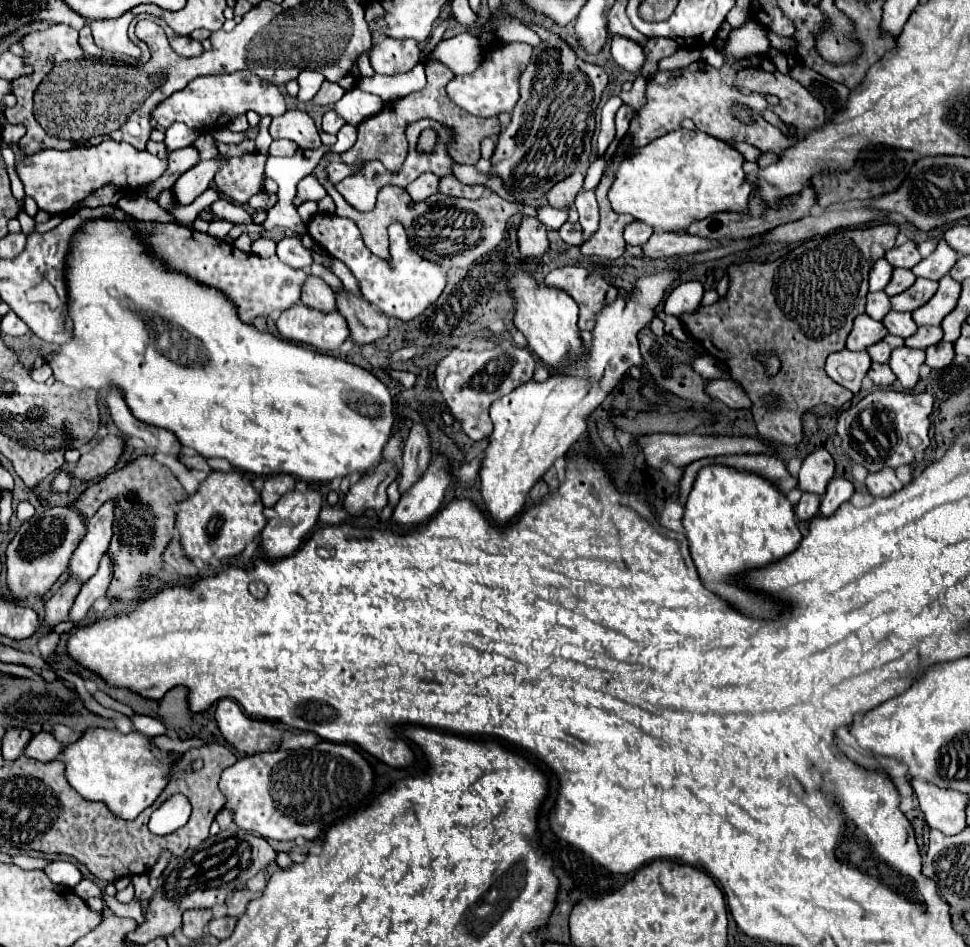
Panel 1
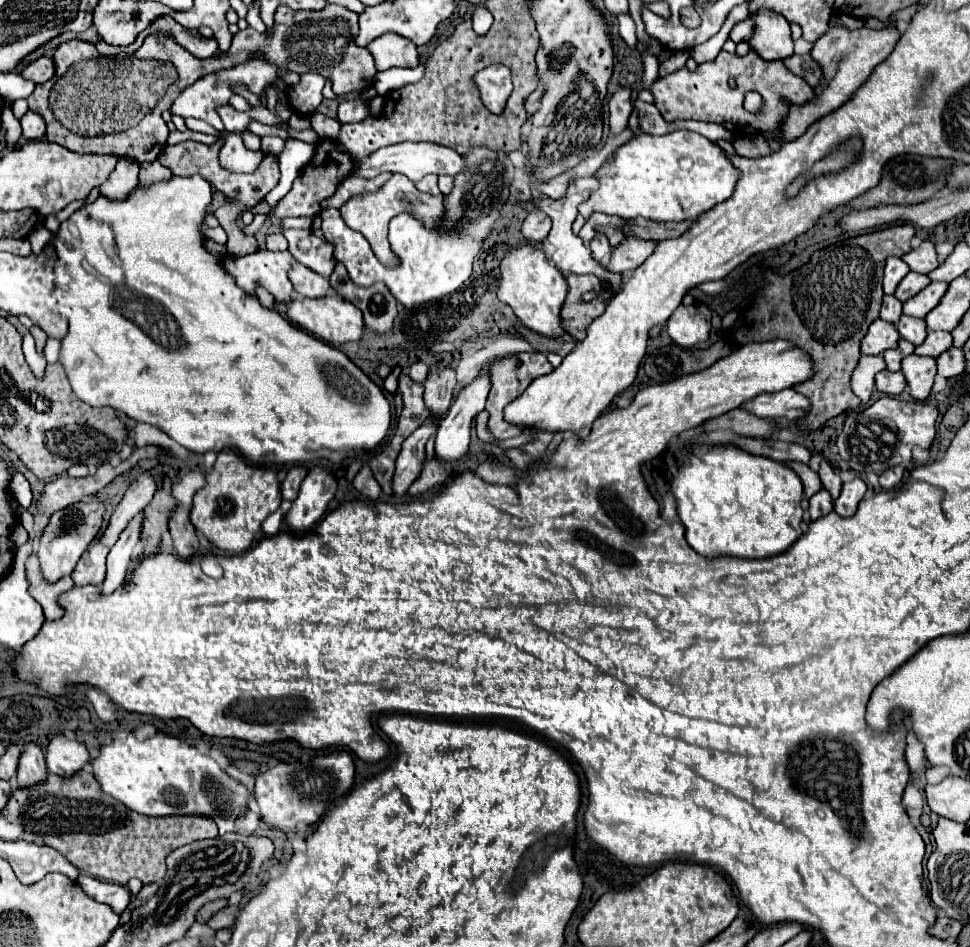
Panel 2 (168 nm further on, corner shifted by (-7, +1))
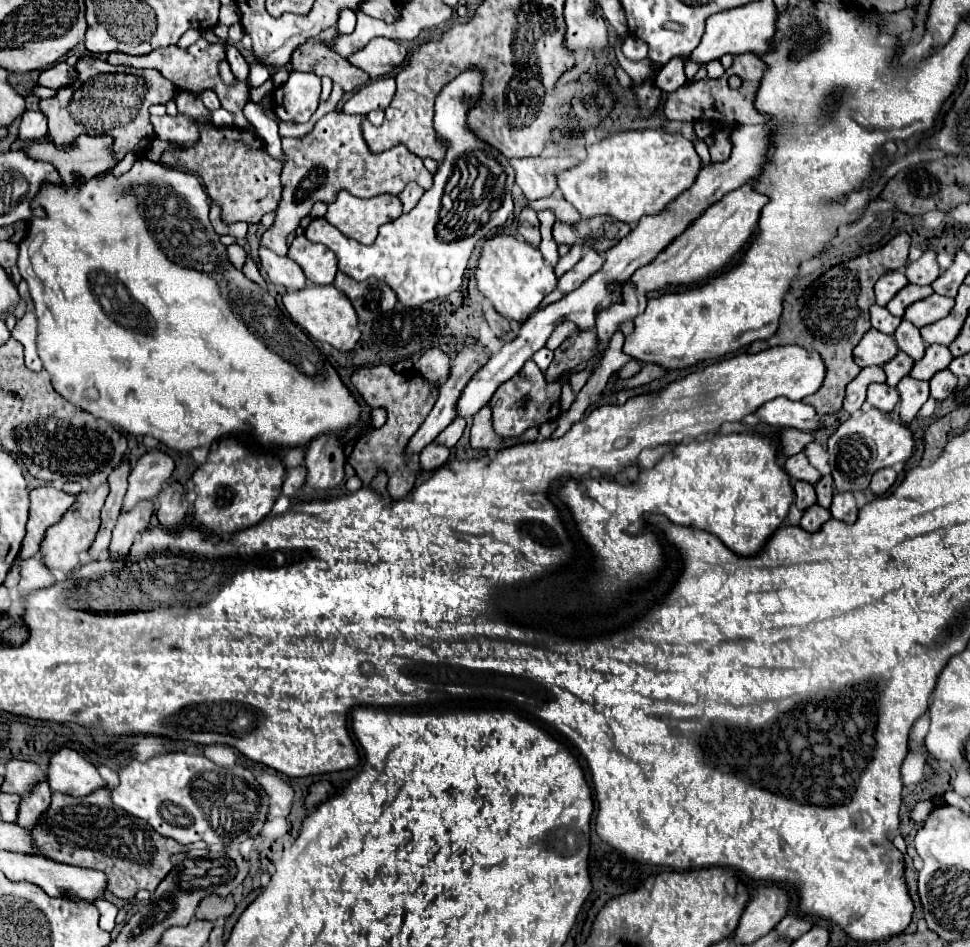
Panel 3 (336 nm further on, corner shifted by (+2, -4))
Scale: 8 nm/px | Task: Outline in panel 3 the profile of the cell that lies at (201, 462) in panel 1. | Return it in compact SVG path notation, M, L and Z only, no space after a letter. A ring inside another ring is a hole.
M55 487L31 489L27 533L25 533L25 539L21 543L21 551L19 551L17 559L15 559L11 571L7 573L7 579L3 583L5 587L9 587L9 589L17 587L17 583L21 579L21 563L25 559L31 559L37 555L39 543L41 543L45 531L65 515L65 511L73 505L75 499L77 499L77 495L69 495L69 493L55 489Z

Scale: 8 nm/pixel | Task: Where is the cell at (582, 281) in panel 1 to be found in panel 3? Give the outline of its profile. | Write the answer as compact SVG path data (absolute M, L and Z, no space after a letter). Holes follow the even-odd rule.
M563 321L553 333L551 333L551 337L549 337L549 341L547 341L547 347L549 349L557 349L567 337L571 337L573 333L579 333L581 329L577 327L577 325L573 325L573 323L569 323L569 321Z

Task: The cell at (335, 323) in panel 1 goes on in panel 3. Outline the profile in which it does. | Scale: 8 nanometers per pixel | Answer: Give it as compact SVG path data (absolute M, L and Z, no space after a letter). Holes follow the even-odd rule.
M309 285L303 291L285 293L283 305L285 305L287 313L291 315L293 323L297 323L315 341L325 341L339 351L351 351L355 347L355 343L359 341L361 333L357 327L357 315L353 311L353 305L333 285L325 285L325 287Z

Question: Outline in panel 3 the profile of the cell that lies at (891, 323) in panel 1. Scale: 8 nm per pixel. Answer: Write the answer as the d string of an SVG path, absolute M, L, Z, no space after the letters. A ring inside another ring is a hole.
M903 319L893 337L895 337L897 347L899 347L901 351L905 351L911 359L917 361L917 359L923 357L923 353L925 353L925 343L923 343L923 339L921 339L921 335L919 335L919 329L913 327L913 323L909 323L909 321Z

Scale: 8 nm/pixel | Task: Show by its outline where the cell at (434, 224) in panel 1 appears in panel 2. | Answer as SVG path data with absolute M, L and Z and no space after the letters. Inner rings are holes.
M392 174L392 178L382 186L378 188L376 192L372 194L358 194L354 198L350 198L342 208L340 208L340 214L344 218L344 222L364 234L364 238L370 242L374 254L378 256L378 260L382 260L382 264L386 266L394 266L396 264L396 256L392 254L390 250L390 244L388 244L388 222L396 216L396 214L402 214L402 212L408 212L408 214L414 214L416 218L424 220L428 226L436 226L444 214L444 206L442 206L442 196L432 196L432 194L422 194L420 190L416 190L414 182L410 182L406 176L402 174Z

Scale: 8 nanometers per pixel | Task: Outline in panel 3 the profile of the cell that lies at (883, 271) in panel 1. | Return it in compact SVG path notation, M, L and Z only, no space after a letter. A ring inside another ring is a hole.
M887 271L887 275L881 275L881 279L875 283L875 297L877 305L885 307L891 297L907 285L907 277L901 271Z

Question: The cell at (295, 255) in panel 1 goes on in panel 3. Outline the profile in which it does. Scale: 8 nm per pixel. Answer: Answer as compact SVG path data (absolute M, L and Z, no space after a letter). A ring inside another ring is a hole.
M295 235L289 245L289 259L293 259L315 285L331 285L337 273L337 257L331 249L319 243L311 243L305 235Z

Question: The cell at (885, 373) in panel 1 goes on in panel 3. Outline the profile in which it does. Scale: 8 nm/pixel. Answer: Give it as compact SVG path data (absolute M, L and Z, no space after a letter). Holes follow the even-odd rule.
M871 383L867 389L867 401L883 413L891 413L899 401L899 393L887 383Z

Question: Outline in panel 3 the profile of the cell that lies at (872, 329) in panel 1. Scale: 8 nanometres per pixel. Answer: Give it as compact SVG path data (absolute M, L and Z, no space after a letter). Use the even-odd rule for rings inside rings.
M869 329L865 337L859 341L859 345L855 347L853 355L859 367L883 365L897 355L897 345L891 335L885 335L877 329Z

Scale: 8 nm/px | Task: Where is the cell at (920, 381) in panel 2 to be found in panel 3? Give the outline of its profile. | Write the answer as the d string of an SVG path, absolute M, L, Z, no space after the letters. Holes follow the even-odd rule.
M907 375L897 385L897 391L901 395L901 399L899 399L899 415L901 415L901 421L909 423L919 413L921 405L929 399L929 383L927 381L913 379L913 377Z

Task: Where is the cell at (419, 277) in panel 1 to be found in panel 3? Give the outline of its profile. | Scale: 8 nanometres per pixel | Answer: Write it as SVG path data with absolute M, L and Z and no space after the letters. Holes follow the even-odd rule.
M475 69L461 73L441 91L435 103L435 131L447 143L447 155L433 175L435 183L425 191L415 209L385 223L373 245L361 245L355 239L345 237L323 217L309 223L305 237L313 243L327 245L337 255L339 271L355 281L375 277L387 283L405 307L447 299L461 287L475 243L489 237L513 213L511 187L515 171L509 165L509 159L491 145L479 141L465 127L467 107L461 99L467 95L477 97L479 93L481 73Z

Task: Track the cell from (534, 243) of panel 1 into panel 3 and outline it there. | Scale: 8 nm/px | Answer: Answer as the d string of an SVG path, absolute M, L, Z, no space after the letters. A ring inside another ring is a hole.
M523 209L519 215L519 235L529 243L529 245L539 245L541 235L539 235L539 219L537 213L531 209Z

